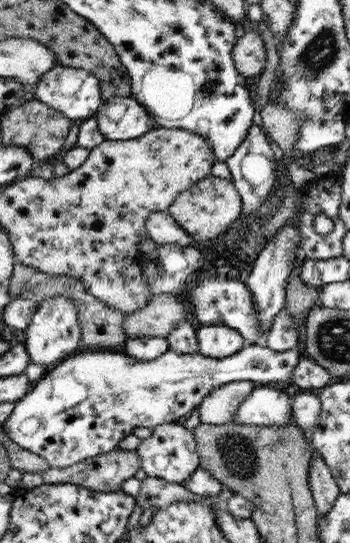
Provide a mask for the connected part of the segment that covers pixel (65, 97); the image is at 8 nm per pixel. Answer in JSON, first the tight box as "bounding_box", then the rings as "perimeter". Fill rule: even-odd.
{"bounding_box":[34,63,104,122],"perimeter":[[[60,63],[45,74],[41,81],[34,85],[34,88],[36,99],[73,121],[81,122],[93,117],[104,103],[101,96],[101,80],[93,72],[82,68],[66,67]]]}

